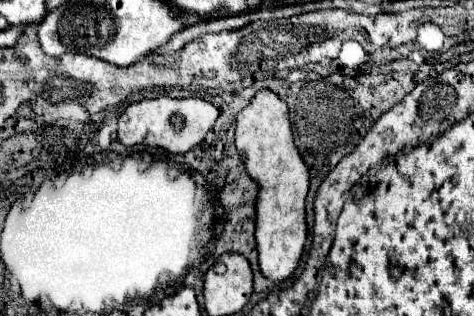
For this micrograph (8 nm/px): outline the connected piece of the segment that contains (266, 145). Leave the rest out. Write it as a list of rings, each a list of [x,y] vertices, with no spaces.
[[[261,89],[253,101],[237,115],[235,127],[235,145],[241,155],[245,155],[245,167],[249,175],[259,183],[259,199],[257,199],[257,253],[261,273],[273,281],[275,285],[285,283],[299,267],[305,245],[307,245],[307,213],[305,213],[305,197],[309,191],[309,169],[299,155],[299,149],[293,143],[293,131],[289,121],[287,103],[273,93],[271,89]]]

